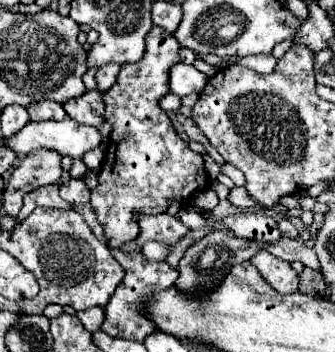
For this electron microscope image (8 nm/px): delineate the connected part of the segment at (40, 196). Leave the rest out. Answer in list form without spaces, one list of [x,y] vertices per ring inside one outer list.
[[[50,184],[50,186],[38,188],[38,190],[26,194],[24,206],[22,206],[22,210],[20,210],[16,222],[24,220],[26,214],[30,214],[30,212],[32,212],[34,208],[38,208],[38,206],[44,206],[44,208],[60,208],[60,210],[72,208],[72,204],[68,204],[66,200],[62,200],[58,192],[60,192],[60,184]]]

